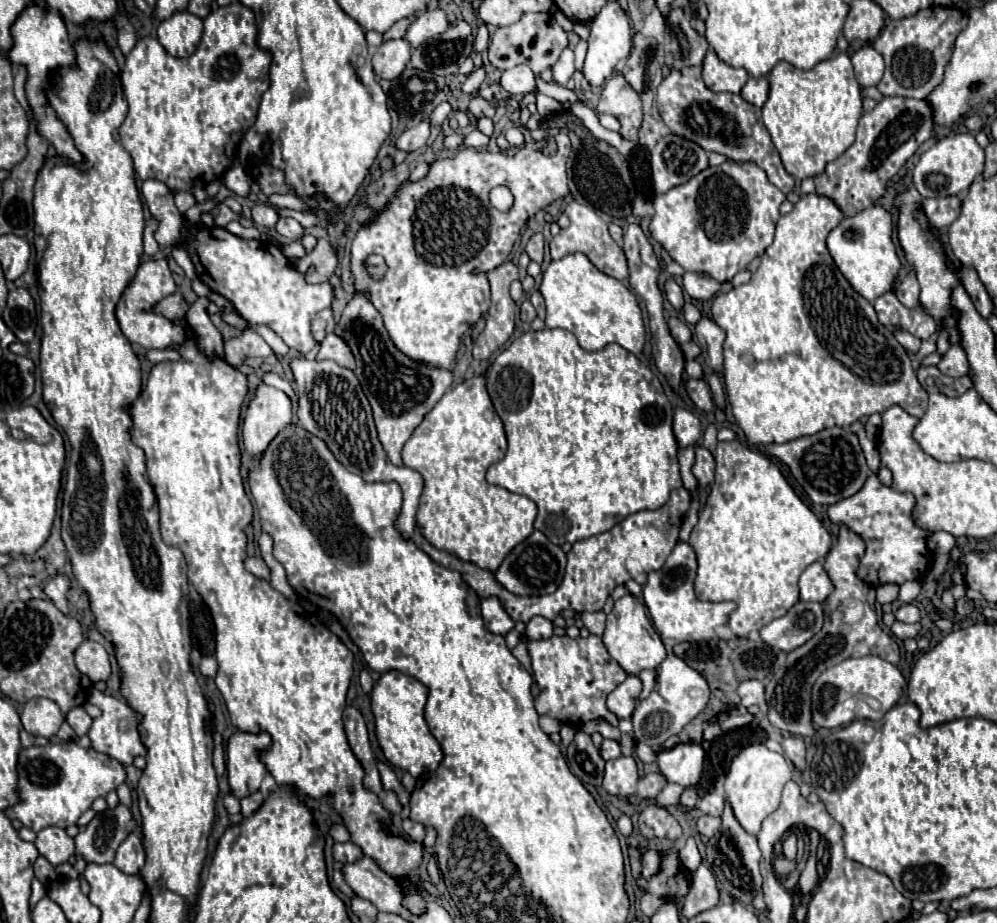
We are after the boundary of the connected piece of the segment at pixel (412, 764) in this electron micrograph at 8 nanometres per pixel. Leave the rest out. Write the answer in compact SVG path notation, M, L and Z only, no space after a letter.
M400 671L382 673L370 695L376 723L376 737L384 751L386 761L394 767L408 771L412 777L418 777L424 771L434 771L442 761L442 749L428 731L428 725L424 721L426 695L428 691L420 681Z

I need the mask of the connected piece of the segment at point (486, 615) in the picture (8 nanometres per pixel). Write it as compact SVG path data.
M496 597L482 599L482 619L486 629L496 635L506 635L514 627L514 621L510 619L510 615L504 611Z

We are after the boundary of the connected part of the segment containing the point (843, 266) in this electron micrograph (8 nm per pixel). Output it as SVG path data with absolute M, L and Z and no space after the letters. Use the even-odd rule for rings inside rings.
M872 205L854 217L844 217L840 225L830 231L826 245L836 267L864 299L874 301L876 297L892 291L900 271L900 259L892 243L892 217L884 207Z

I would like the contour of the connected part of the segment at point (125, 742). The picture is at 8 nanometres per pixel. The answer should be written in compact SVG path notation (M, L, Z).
M92 689L88 703L96 705L102 709L102 715L98 719L94 719L88 737L92 741L92 749L98 753L104 753L116 761L120 761L122 765L132 765L134 757L138 755L146 755L146 747L140 741L140 733L138 733L138 725L142 723L142 715L138 711L134 711L126 701L120 701L116 697L104 695L98 689Z

